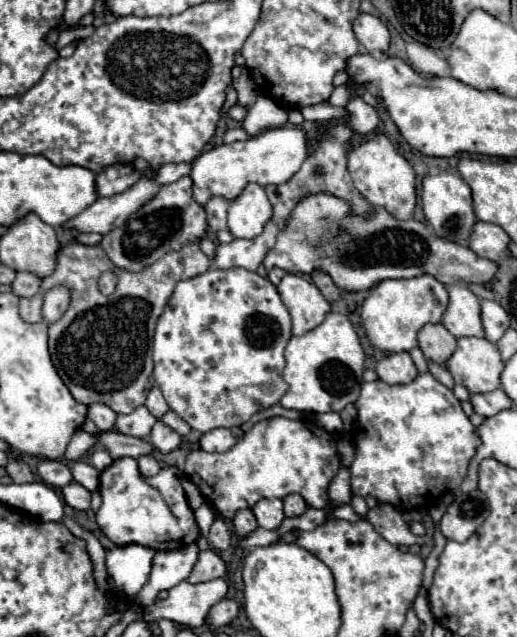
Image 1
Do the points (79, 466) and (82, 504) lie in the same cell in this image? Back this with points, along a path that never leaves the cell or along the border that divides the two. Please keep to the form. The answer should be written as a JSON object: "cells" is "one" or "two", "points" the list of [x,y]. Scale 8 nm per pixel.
{"cells":"two","points":[[74,482],[83,485],[86,489],[88,489],[88,491],[91,492]]}

